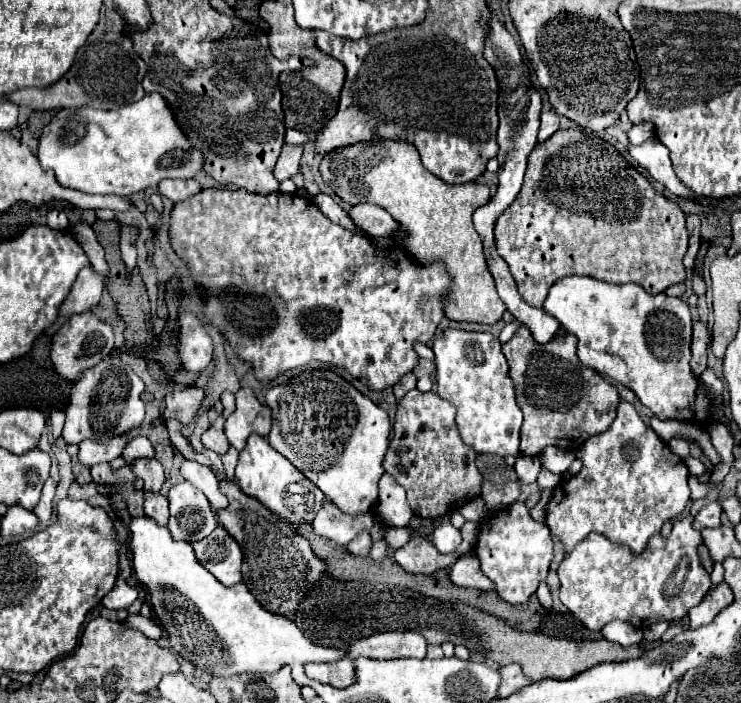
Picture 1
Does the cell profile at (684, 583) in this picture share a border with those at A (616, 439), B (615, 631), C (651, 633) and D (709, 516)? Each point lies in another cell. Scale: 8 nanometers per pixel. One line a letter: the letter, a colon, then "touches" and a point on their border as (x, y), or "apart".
A: touches (612, 543)
B: touches (623, 622)
C: touches (657, 622)
D: touches (694, 526)

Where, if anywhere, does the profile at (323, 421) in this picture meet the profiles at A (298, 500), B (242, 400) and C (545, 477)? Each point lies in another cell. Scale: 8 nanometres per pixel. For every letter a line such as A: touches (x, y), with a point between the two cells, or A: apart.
A: touches (295, 467)
B: touches (270, 418)
C: apart

